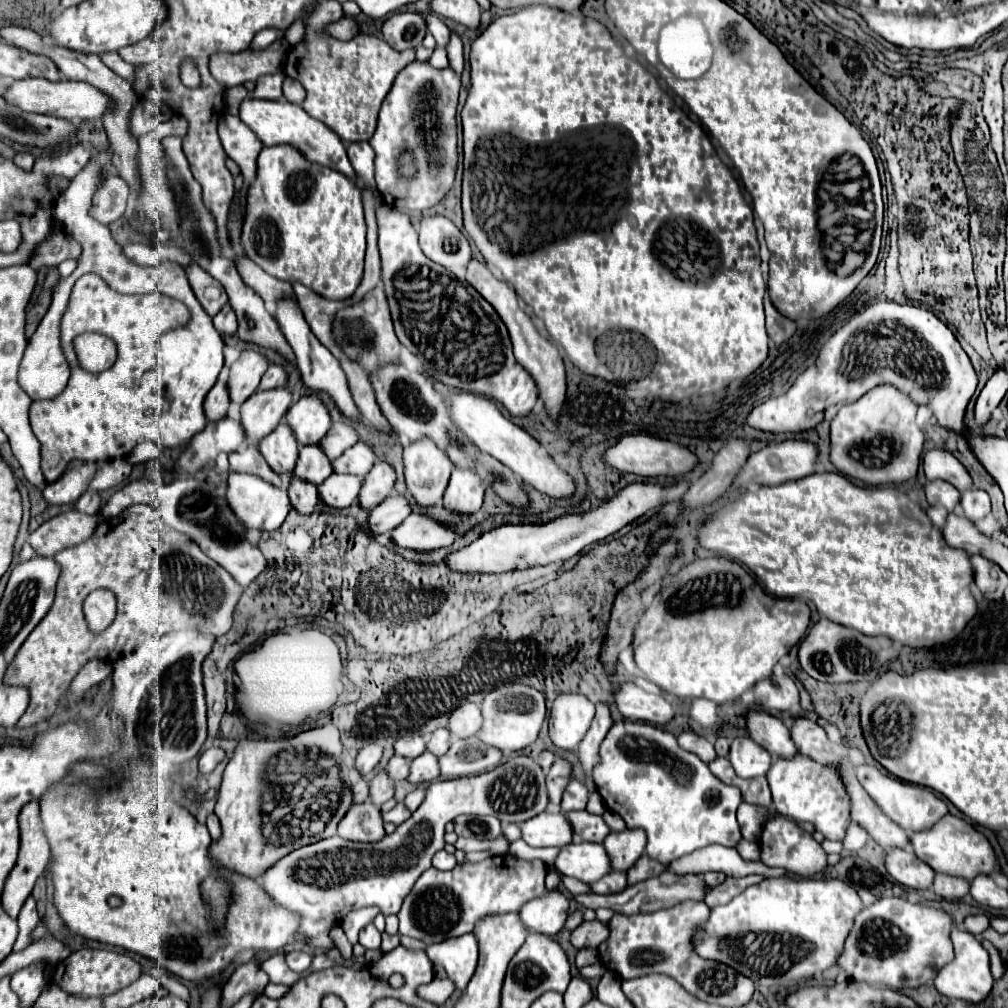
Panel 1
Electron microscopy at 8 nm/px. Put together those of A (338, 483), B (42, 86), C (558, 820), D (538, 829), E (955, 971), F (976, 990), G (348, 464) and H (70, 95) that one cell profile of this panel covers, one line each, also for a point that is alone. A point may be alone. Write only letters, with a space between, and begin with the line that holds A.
A
B H
C D
E F
G

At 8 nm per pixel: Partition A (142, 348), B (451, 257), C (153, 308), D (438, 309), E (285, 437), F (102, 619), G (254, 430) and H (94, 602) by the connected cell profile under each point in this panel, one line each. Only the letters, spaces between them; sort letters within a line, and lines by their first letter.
A C
B
D
E
F H
G

